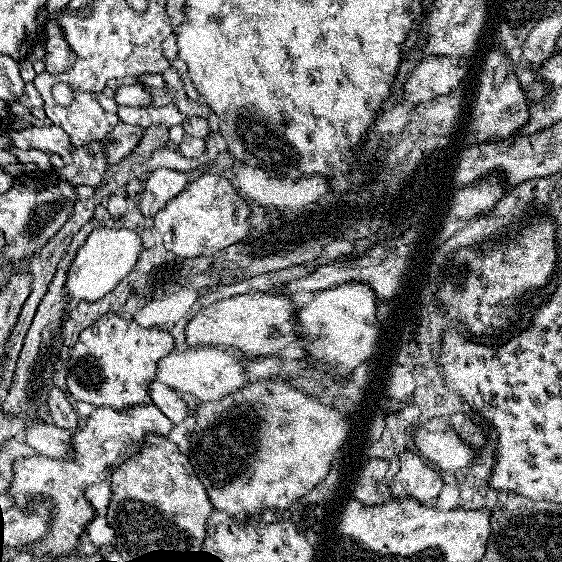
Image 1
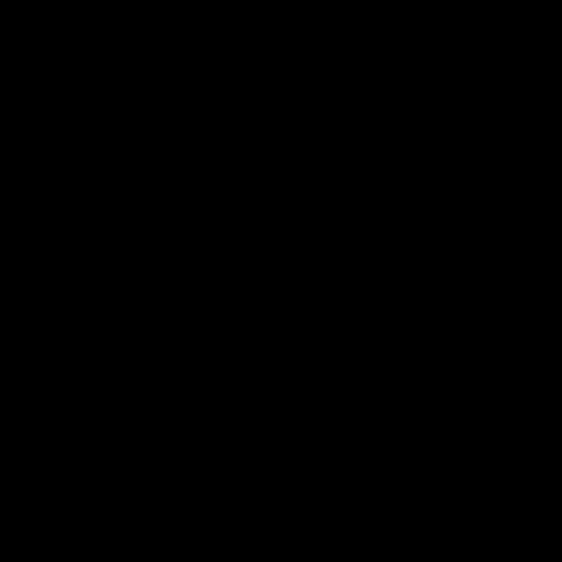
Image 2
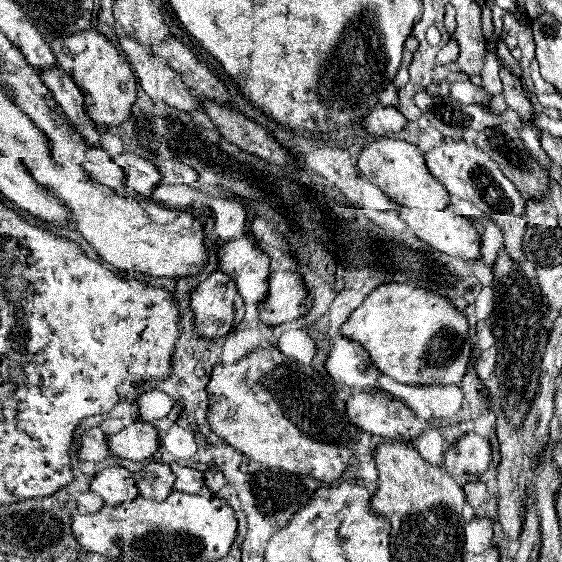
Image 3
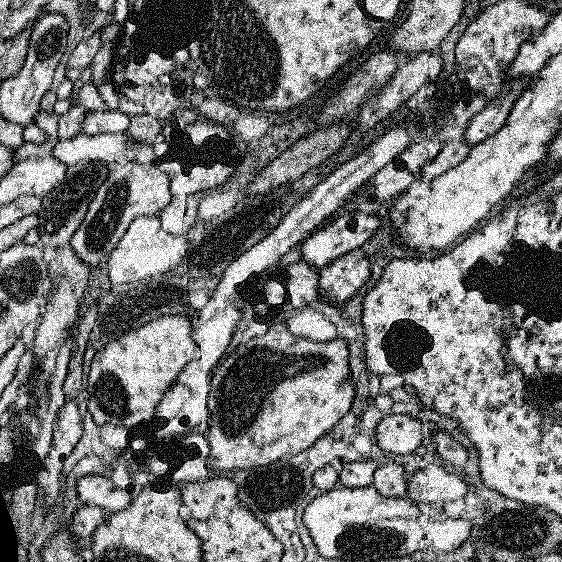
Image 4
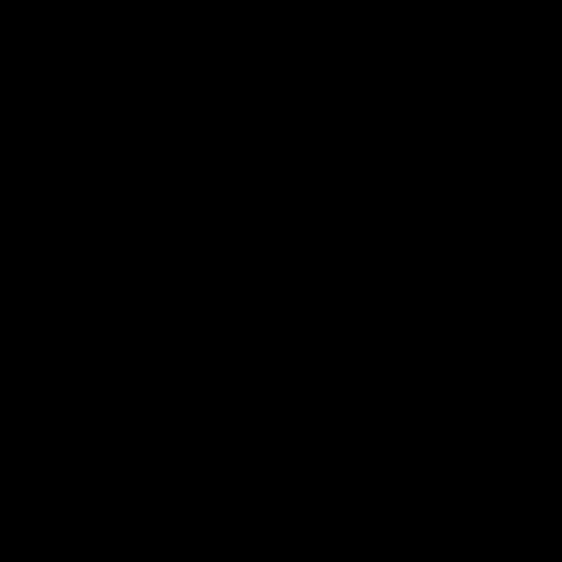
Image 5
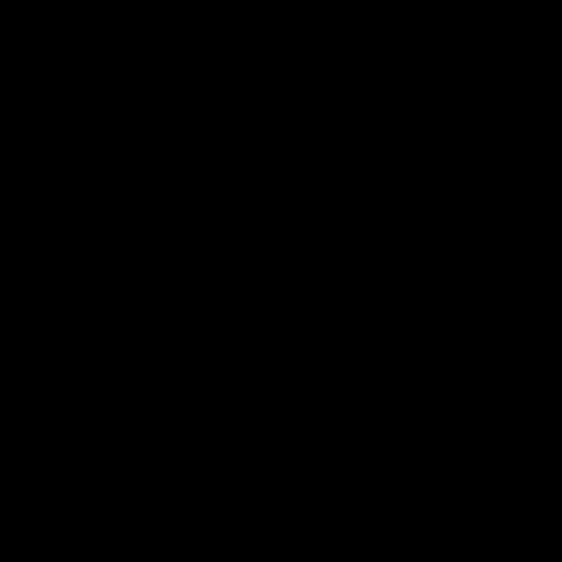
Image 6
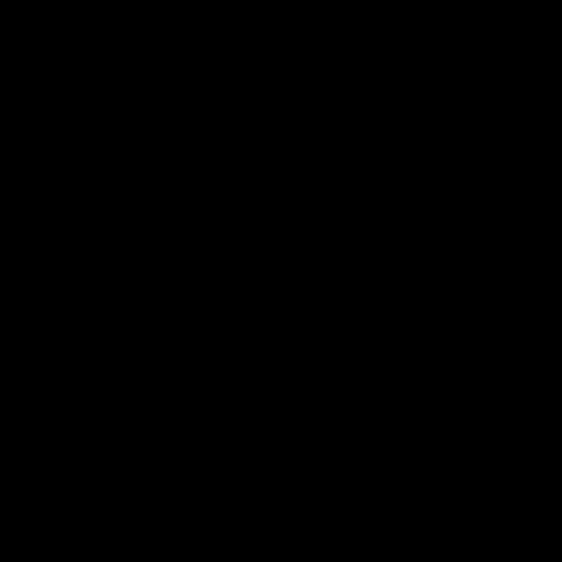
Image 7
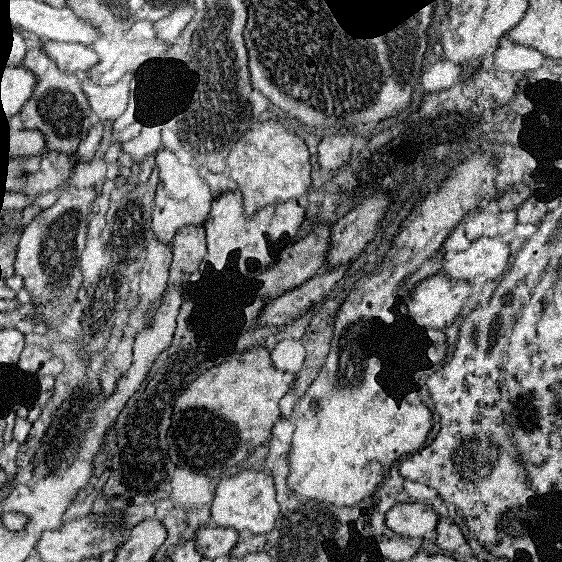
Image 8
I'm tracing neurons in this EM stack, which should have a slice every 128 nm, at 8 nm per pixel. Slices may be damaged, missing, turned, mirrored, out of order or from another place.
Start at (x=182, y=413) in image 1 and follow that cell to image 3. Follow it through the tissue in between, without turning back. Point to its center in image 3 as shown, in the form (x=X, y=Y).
(x=349, y=365)

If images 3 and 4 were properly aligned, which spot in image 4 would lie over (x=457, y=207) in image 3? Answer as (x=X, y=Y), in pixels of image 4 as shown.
(x=144, y=234)

